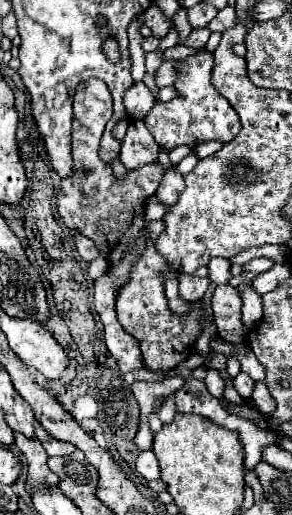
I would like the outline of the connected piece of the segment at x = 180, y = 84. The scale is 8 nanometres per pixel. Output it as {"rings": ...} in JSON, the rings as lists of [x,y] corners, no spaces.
{"rings":[[[209,51],[197,53],[197,55],[181,61],[181,67],[179,67],[181,75],[179,75],[179,81],[175,83],[179,97],[175,97],[169,103],[155,103],[153,109],[149,111],[149,115],[143,119],[149,133],[155,137],[155,141],[161,147],[173,149],[177,145],[189,145],[195,149],[197,145],[201,145],[205,141],[229,143],[239,133],[241,123],[239,123],[235,109],[215,89],[215,85],[211,85],[211,69],[215,67],[213,61],[215,59]]]}

